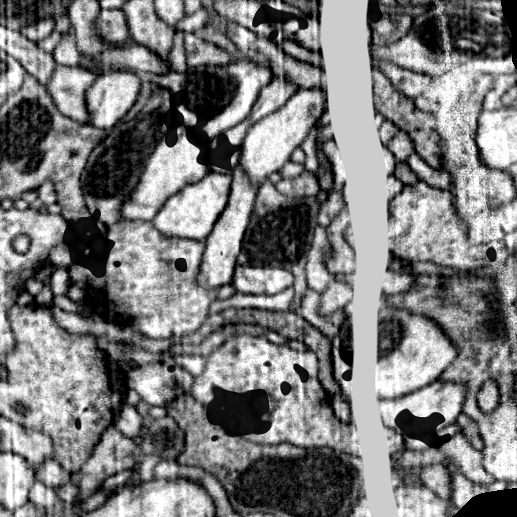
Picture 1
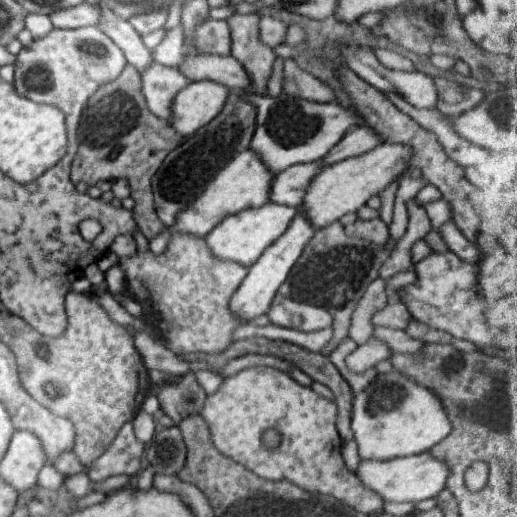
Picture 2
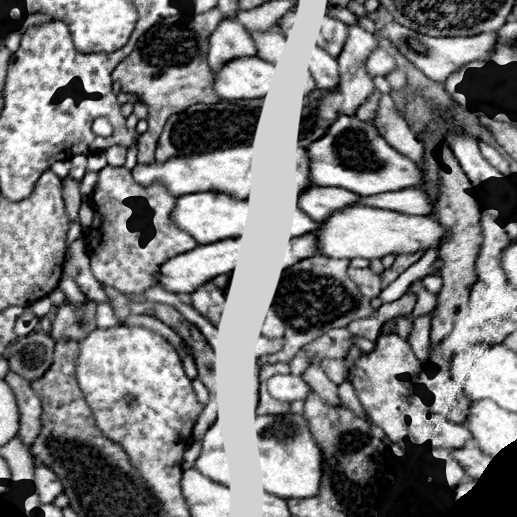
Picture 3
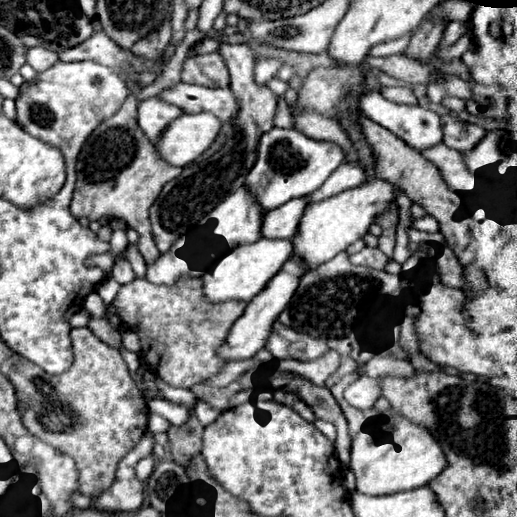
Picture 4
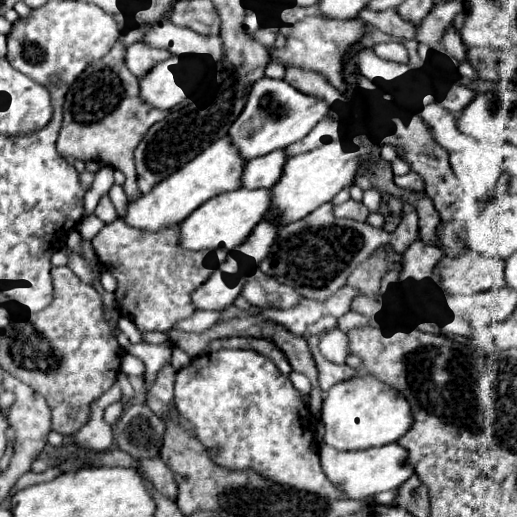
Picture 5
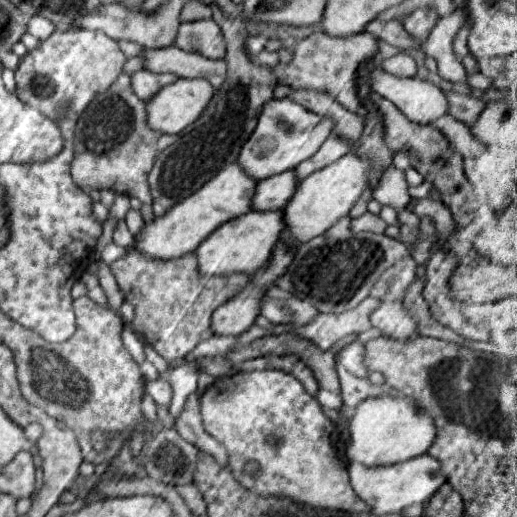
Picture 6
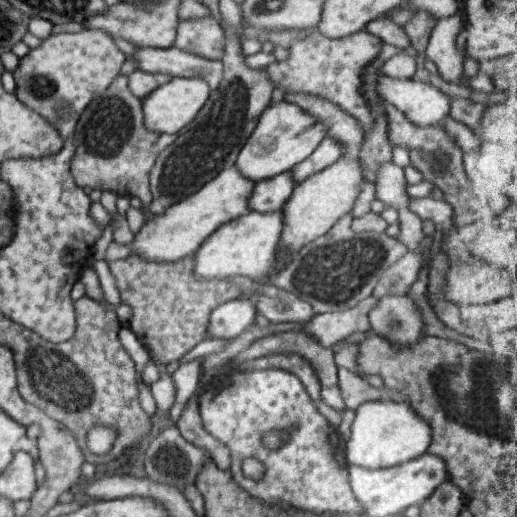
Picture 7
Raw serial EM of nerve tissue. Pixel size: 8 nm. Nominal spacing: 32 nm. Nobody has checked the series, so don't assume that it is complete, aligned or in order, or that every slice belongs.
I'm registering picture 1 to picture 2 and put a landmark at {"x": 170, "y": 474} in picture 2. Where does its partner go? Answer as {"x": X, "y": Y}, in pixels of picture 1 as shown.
{"x": 173, "y": 462}

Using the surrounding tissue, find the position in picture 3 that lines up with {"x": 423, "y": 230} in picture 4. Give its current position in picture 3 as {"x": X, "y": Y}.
{"x": 424, "y": 285}

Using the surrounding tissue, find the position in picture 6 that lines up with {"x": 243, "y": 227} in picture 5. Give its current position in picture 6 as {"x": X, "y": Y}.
{"x": 261, "y": 247}

